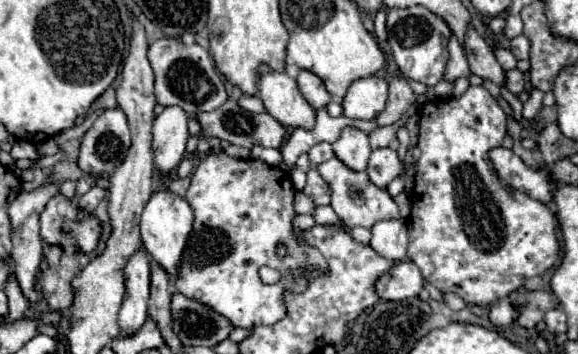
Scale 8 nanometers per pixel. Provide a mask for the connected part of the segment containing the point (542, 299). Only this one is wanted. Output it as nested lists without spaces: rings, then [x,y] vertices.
[[[520,290],[518,298],[514,302],[524,306],[524,310],[518,316],[518,324],[524,328],[534,328],[548,310],[556,308],[556,304],[552,302],[552,296],[544,290],[536,290],[536,292]]]

